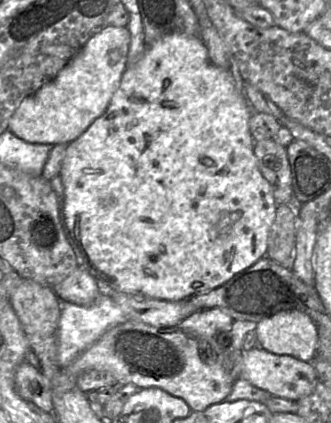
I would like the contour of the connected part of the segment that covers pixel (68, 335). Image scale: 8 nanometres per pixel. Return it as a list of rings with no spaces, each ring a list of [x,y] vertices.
[[[99,294],[97,299],[89,305],[78,305],[59,298],[60,315],[57,329],[57,363],[61,367],[71,364],[83,351],[95,343],[108,329],[128,320],[122,308],[109,296]]]

